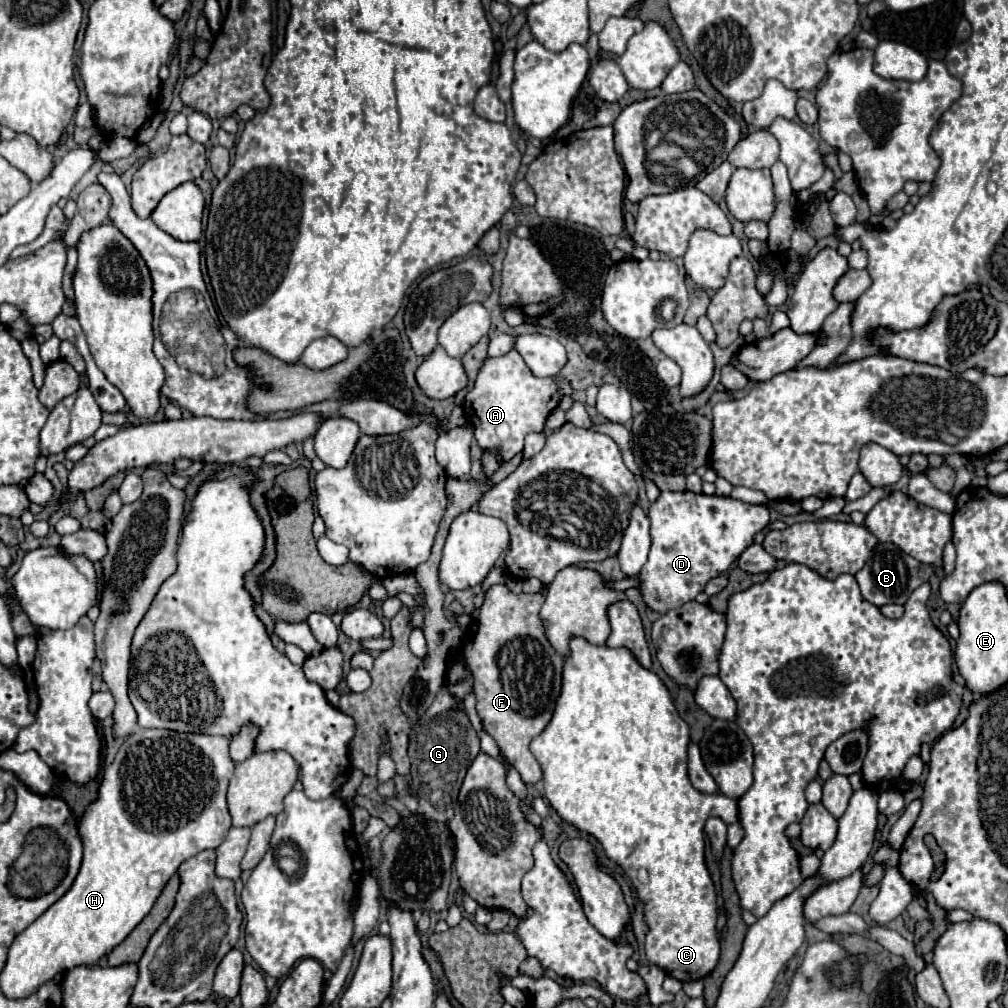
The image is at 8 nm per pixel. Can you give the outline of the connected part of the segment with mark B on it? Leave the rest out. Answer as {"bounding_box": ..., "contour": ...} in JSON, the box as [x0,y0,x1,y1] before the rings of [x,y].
{"bounding_box":[856,544,934,608],"contour":[[[876,544],[864,568],[856,574],[856,580],[862,596],[880,608],[884,604],[904,604],[920,584],[928,582],[934,568],[934,564],[920,564],[916,558],[904,554],[900,548],[896,548],[896,544]]]}

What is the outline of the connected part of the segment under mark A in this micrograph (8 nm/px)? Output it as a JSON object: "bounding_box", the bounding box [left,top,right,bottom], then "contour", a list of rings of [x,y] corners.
{"bounding_box":[464,350,558,460],"contour":[[[516,350],[500,358],[486,358],[478,370],[472,390],[464,400],[466,420],[474,428],[480,448],[502,448],[504,460],[522,452],[524,438],[530,432],[542,432],[546,416],[558,406],[558,386],[552,378],[538,378],[530,372],[526,362]]]}

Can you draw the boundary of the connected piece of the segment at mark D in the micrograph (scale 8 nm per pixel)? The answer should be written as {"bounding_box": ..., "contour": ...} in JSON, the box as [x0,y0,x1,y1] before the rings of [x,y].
{"bounding_box":[638,490,768,614],"contour":[[[690,490],[660,492],[650,510],[650,536],[652,548],[648,562],[638,574],[640,594],[644,604],[666,614],[696,598],[710,578],[724,574],[732,562],[752,544],[756,532],[768,526],[768,506],[748,504],[730,496],[708,496]]]}

